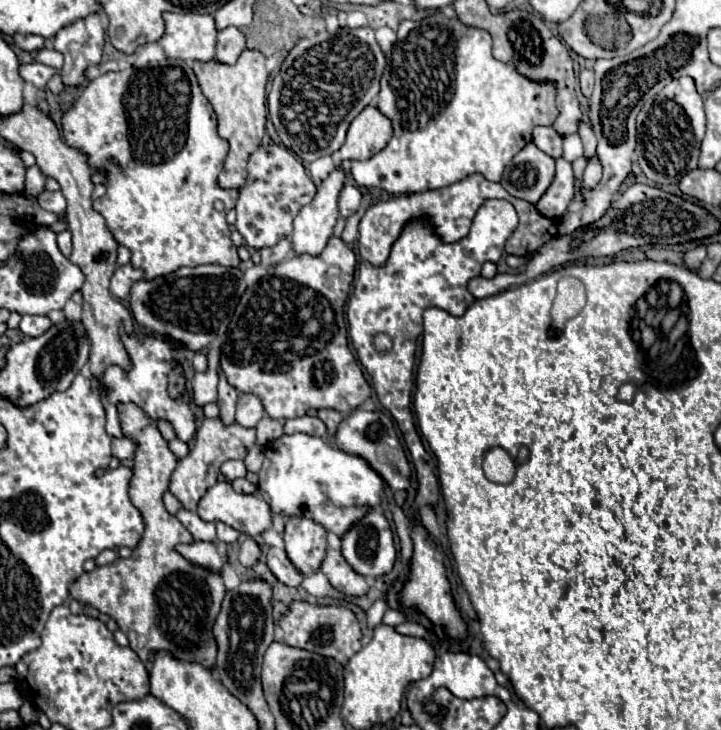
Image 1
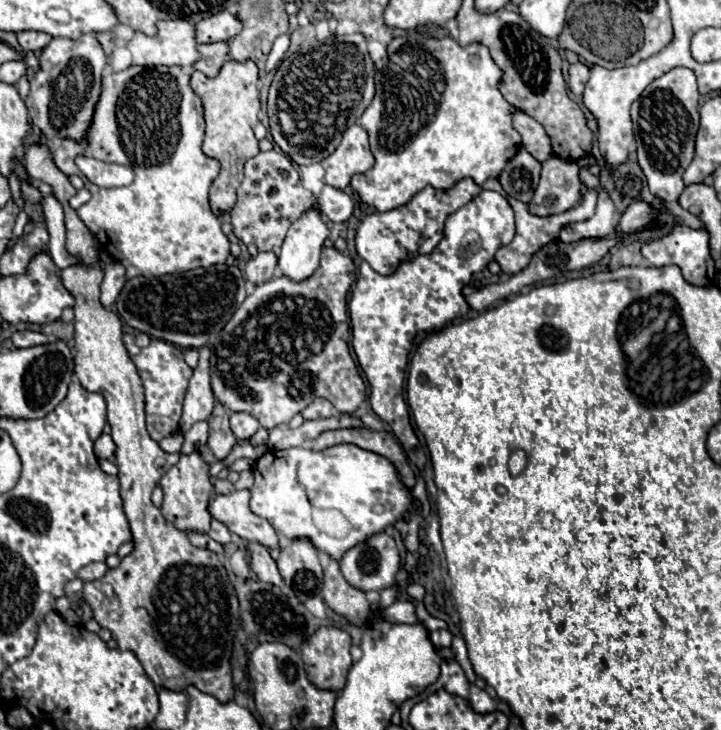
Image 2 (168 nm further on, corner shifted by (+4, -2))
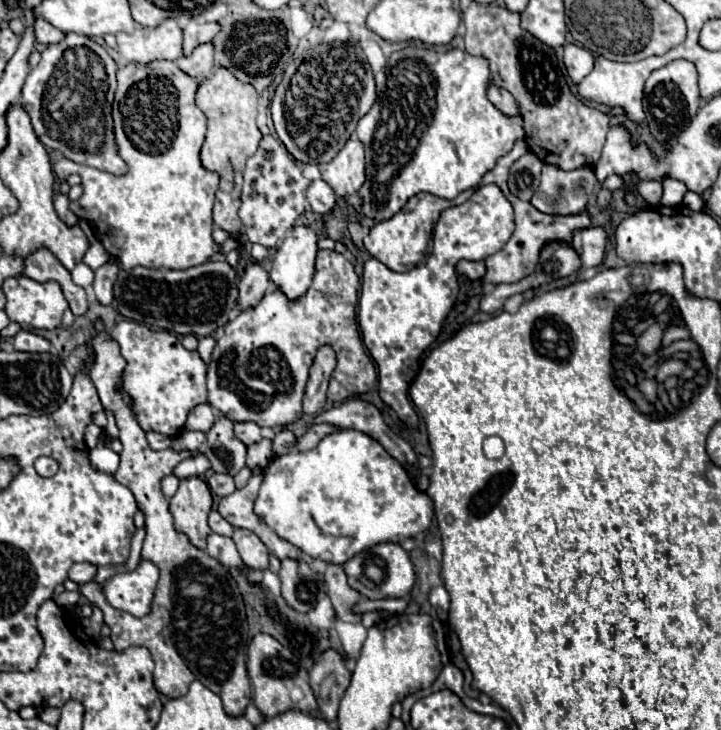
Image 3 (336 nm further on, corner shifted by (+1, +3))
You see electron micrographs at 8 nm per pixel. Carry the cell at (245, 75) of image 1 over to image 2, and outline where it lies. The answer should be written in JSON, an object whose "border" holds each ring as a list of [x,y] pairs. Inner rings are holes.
{"border":[[[226,61],[216,77],[206,77],[200,71],[194,71],[190,85],[204,105],[206,119],[206,139],[202,151],[220,161],[222,171],[210,187],[212,211],[228,213],[236,203],[236,189],[242,183],[242,169],[246,159],[258,155],[258,139],[254,137],[254,125],[258,123],[260,111],[260,93],[258,93],[258,69],[254,61]]]}

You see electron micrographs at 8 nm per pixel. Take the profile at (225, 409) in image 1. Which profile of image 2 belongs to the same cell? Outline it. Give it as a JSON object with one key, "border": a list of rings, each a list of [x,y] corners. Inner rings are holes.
{"border":[[[216,403],[212,415],[208,417],[208,425],[210,425],[210,437],[208,437],[208,449],[218,457],[226,457],[228,451],[236,445],[236,437],[228,425],[228,409],[224,409],[224,405]]]}

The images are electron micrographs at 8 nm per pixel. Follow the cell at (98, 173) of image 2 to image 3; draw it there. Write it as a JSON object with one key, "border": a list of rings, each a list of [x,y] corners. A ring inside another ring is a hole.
{"border":[[[67,34],[59,44],[47,46],[41,62],[29,72],[21,90],[21,106],[27,106],[25,112],[31,118],[39,142],[61,152],[71,162],[111,174],[125,174],[127,164],[117,152],[111,116],[117,88],[115,72],[115,60],[87,36]]]}

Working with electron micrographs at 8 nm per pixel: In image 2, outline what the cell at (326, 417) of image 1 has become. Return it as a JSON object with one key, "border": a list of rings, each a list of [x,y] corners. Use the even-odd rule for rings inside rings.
{"border":[[[314,399],[314,403],[312,405],[308,405],[304,411],[302,411],[302,415],[304,415],[304,419],[320,419],[320,417],[332,417],[336,411],[334,411],[334,407],[330,405],[330,401],[326,401],[326,399]]]}

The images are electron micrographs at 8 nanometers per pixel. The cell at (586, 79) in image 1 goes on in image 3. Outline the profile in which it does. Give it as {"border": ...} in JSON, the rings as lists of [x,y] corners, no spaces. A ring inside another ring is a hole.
{"border":[[[565,44],[563,48],[565,48],[565,54],[563,54],[565,68],[571,80],[579,84],[593,70],[593,54],[587,48],[577,44]]]}

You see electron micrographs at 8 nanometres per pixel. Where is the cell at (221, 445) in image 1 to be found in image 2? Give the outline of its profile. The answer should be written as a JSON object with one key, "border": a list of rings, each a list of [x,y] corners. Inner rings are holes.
{"border":[[[202,451],[180,455],[180,461],[160,479],[160,487],[164,491],[164,503],[160,509],[170,523],[174,523],[180,531],[196,529],[206,533],[210,529],[212,517],[208,513],[208,501],[214,493],[214,487],[210,483],[210,465],[204,461]]]}

